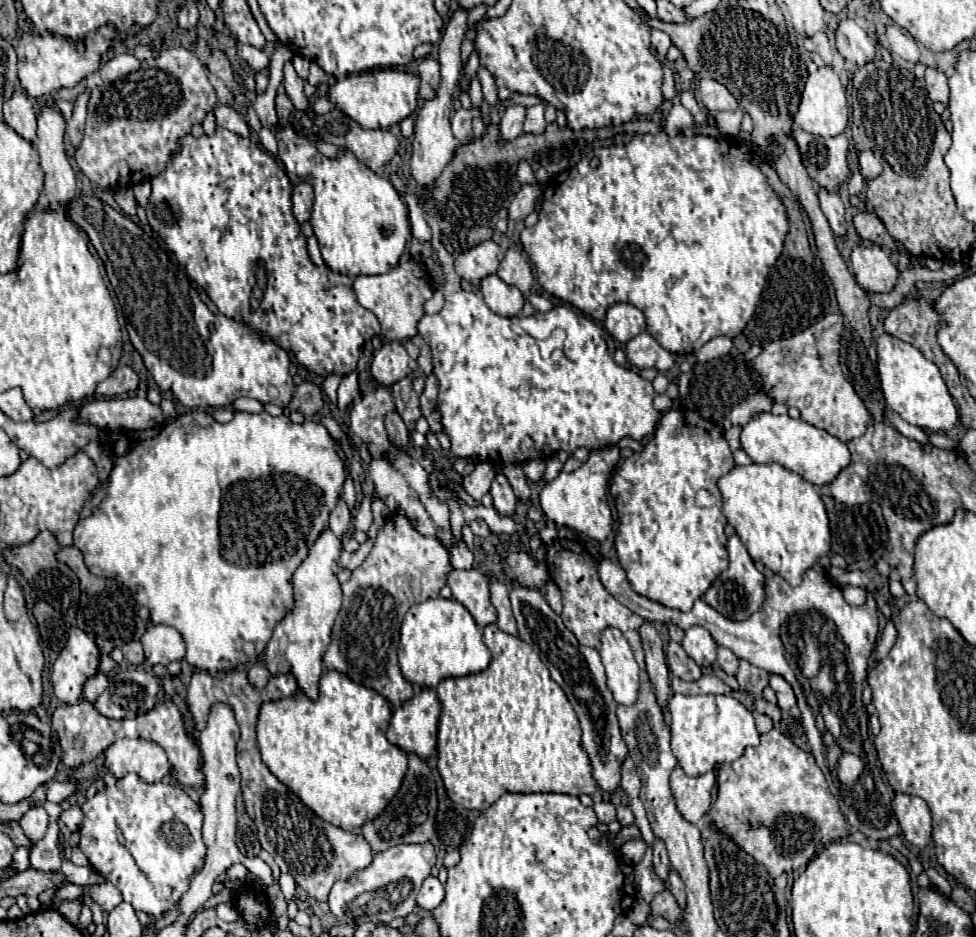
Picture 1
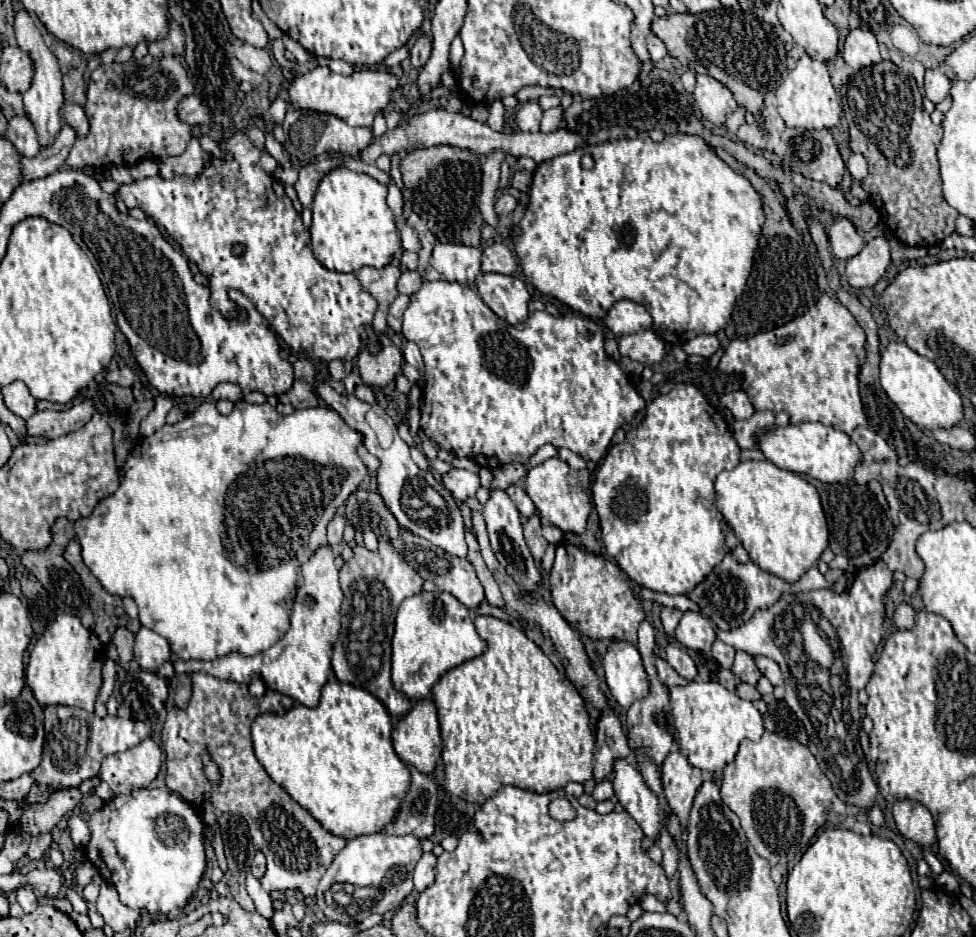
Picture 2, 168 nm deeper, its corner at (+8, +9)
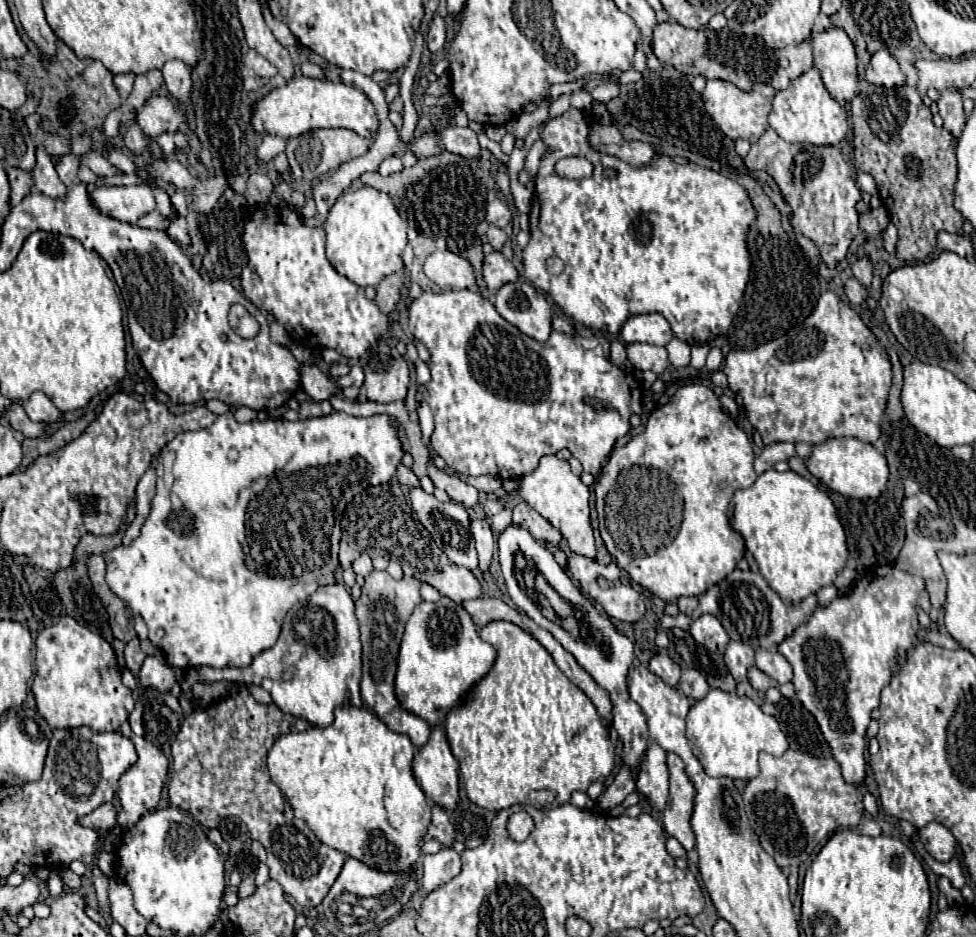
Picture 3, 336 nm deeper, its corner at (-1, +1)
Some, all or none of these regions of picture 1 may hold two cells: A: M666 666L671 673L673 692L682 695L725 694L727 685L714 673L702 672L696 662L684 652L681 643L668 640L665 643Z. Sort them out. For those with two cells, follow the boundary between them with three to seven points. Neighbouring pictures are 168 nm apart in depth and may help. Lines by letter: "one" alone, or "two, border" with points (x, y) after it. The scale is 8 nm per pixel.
A: two, border (703, 674), (690, 681), (678, 676), (672, 677)

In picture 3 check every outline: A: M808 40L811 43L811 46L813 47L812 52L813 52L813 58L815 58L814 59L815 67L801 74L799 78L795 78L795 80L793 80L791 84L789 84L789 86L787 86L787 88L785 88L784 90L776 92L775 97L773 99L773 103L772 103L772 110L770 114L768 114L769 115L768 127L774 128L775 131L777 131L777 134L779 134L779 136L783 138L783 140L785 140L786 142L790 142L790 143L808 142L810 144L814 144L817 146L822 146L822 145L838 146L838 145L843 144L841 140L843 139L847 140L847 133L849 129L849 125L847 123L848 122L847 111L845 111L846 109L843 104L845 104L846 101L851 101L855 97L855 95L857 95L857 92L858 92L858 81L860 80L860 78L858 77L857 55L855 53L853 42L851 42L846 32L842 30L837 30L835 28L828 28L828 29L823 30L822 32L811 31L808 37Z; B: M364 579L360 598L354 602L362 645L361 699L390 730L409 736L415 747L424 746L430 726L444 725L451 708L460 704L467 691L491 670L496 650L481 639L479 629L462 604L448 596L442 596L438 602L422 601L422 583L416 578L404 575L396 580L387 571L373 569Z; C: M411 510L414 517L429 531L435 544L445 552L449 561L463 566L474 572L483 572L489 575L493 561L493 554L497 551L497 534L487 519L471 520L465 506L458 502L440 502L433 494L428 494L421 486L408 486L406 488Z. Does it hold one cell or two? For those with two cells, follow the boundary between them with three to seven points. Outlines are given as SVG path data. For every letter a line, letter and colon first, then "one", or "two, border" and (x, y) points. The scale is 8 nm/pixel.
A: two, border (815, 67), (818, 69), (824, 87), (842, 104)
B: two, border (422, 601), (404, 623), (396, 657), (394, 693), (407, 710), (422, 717), (430, 725)
C: two, border (471, 520), (470, 531), (477, 554), (477, 571)

